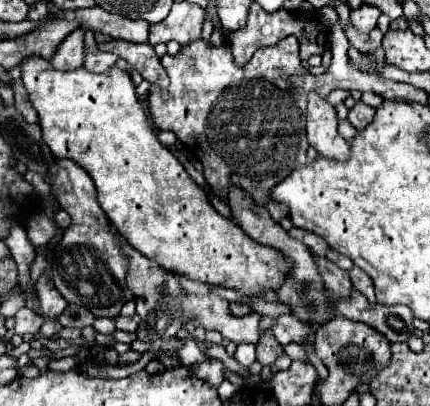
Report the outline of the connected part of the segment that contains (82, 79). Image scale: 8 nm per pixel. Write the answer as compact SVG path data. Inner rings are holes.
M31 57L31 59L25 59L25 63L21 63L21 79L25 83L25 89L29 93L29 101L33 103L33 107L37 109L39 113L39 123L41 123L41 129L43 129L43 139L45 143L49 145L49 149L53 151L55 157L67 157L67 159L73 159L77 161L95 181L95 187L97 187L97 199L99 199L99 205L101 209L107 213L111 225L129 241L133 243L133 247L137 251L141 251L145 257L149 257L151 261L157 261L161 267L165 267L167 271L175 273L175 275L183 275L187 279L193 279L193 281L201 281L201 283L207 283L207 285L223 285L227 289L235 289L239 291L241 295L245 297L265 297L267 293L275 293L277 287L281 287L281 283L285 283L285 271L289 271L289 263L285 263L285 259L281 259L281 253L277 249L271 249L271 247L265 247L265 245L259 245L255 243L251 237L247 237L239 225L235 225L231 219L219 215L213 205L209 203L207 199L207 193L187 175L185 167L179 163L179 159L159 143L157 135L153 133L151 129L151 123L149 119L145 117L145 111L135 95L135 85L129 77L129 73L113 67L113 73L91 73L87 69L77 69L77 71L55 71L47 59L41 59L41 57Z

